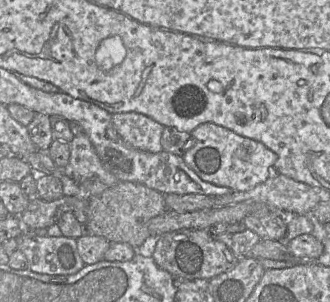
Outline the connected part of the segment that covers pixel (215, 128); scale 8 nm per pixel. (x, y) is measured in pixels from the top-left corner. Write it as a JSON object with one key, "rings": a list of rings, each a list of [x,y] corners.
{"rings":[[[203,123],[190,134],[190,143],[182,158],[204,181],[233,191],[247,191],[265,182],[274,172],[277,155],[260,141],[214,123]]]}

